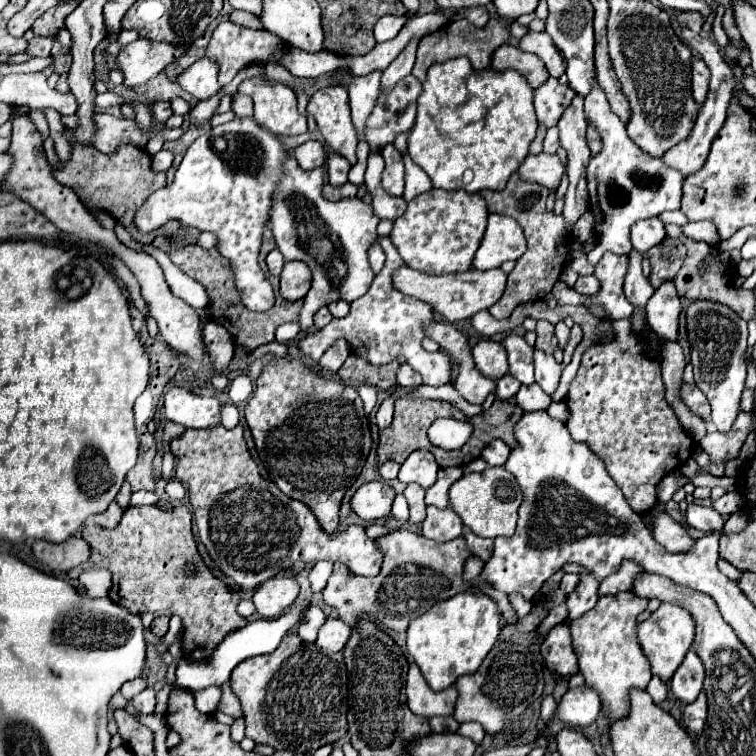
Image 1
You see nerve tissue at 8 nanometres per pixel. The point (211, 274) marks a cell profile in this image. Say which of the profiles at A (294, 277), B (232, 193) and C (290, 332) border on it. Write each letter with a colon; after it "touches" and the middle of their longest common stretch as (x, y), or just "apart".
A: touches (285, 297)
B: touches (257, 311)
C: touches (282, 324)

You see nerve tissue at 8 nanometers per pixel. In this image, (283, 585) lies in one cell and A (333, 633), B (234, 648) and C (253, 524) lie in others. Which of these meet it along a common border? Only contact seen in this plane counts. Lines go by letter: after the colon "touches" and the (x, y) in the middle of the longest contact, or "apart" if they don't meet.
A: apart
B: touches (272, 618)
C: touches (269, 579)

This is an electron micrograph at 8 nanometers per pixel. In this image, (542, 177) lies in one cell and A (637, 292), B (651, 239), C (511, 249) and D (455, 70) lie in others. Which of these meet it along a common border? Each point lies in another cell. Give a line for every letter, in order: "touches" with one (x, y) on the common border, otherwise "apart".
A: apart
B: apart
C: apart
D: touches (522, 162)

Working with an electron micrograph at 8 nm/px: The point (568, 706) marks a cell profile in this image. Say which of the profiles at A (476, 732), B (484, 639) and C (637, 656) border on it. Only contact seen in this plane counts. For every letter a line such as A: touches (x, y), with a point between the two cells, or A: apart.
A: apart
B: apart
C: touches (597, 694)

